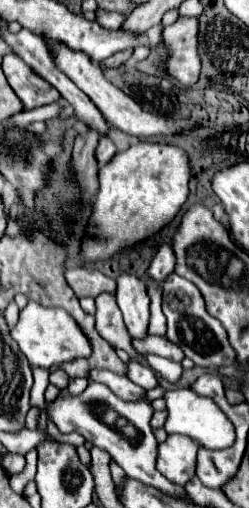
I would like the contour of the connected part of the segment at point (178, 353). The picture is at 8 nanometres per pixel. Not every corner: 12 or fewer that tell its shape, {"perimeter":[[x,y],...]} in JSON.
{"perimeter":[[164,336],[134,340],[140,356],[156,354],[182,362],[182,350]]}

